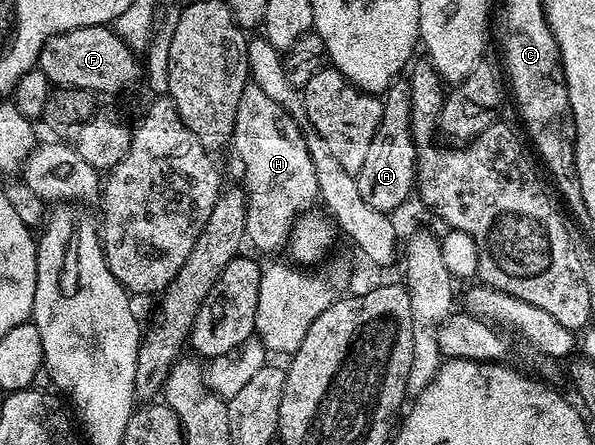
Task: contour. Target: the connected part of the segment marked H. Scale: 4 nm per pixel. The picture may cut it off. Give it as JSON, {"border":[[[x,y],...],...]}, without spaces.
{"border":[[[249,83],[240,94],[240,106],[236,110],[236,126],[232,137],[232,149],[242,163],[241,183],[246,189],[246,240],[254,243],[262,252],[278,252],[290,242],[290,232],[298,217],[309,213],[319,199],[316,182],[316,166],[306,145],[307,133],[290,117],[291,113],[278,104],[256,83]]]}

